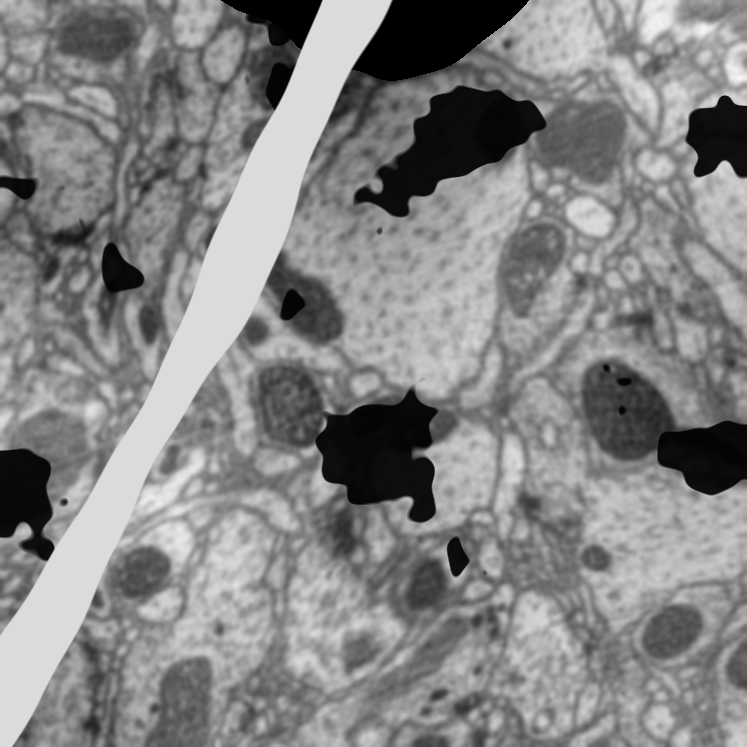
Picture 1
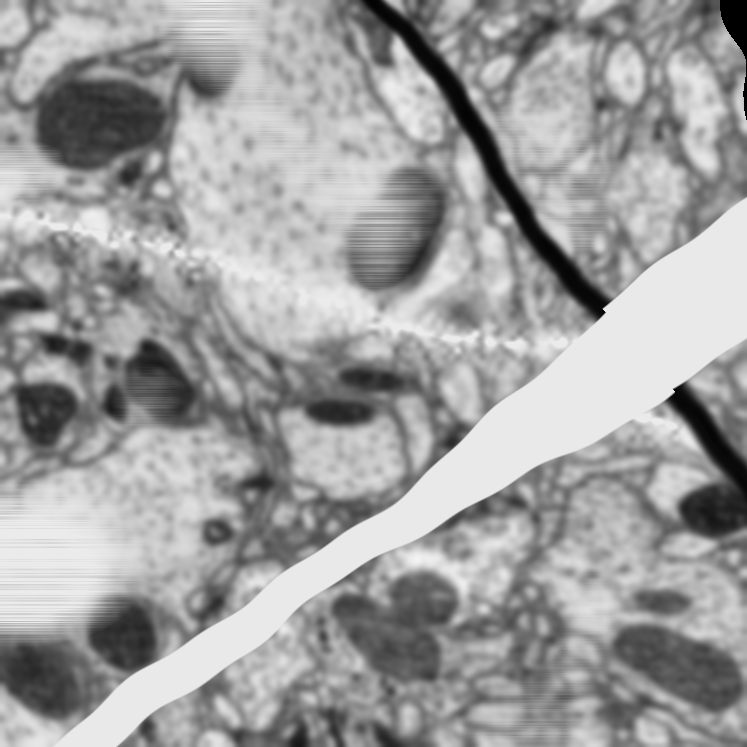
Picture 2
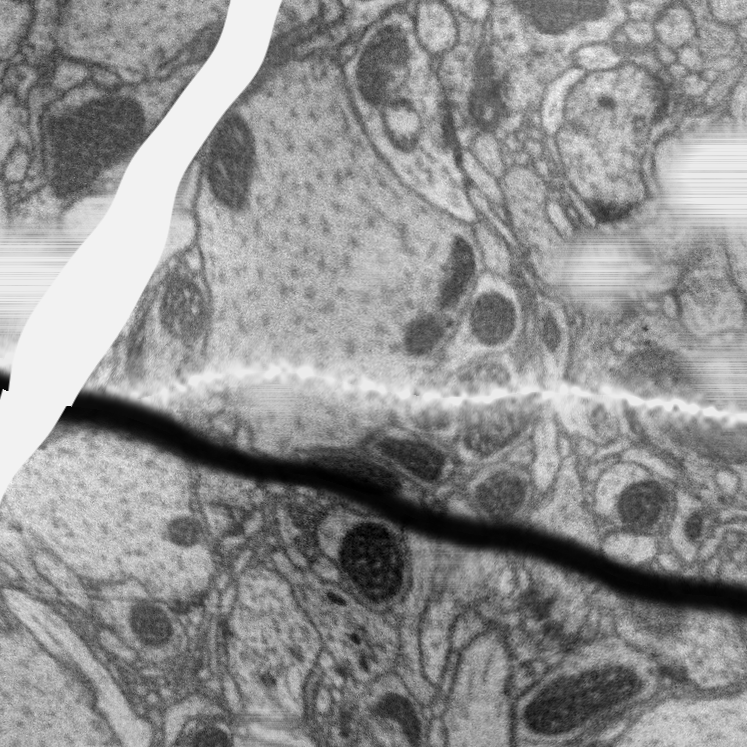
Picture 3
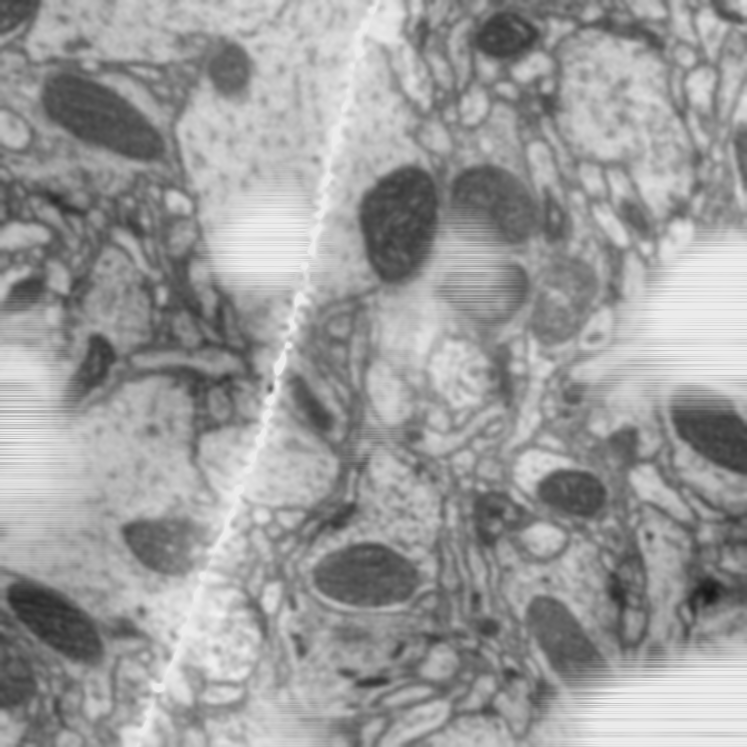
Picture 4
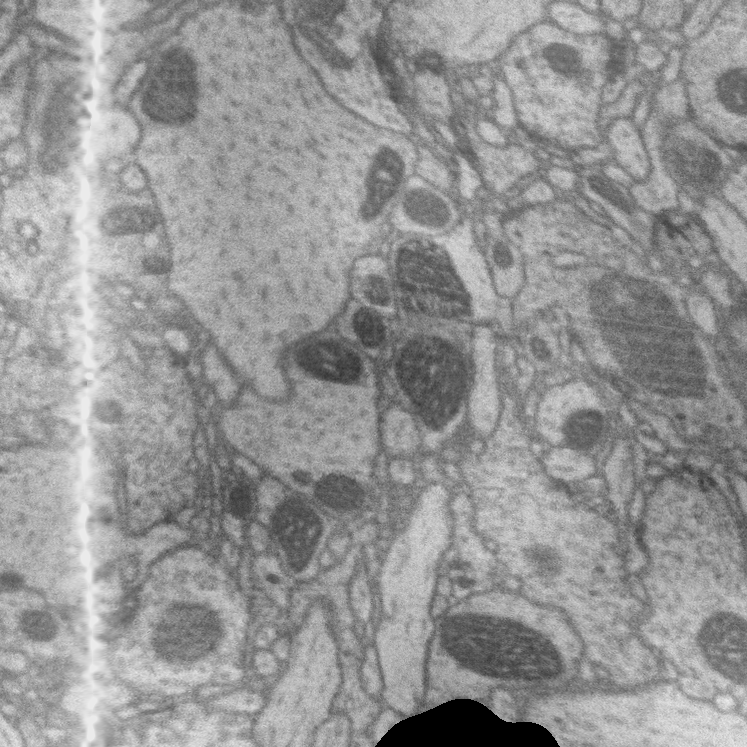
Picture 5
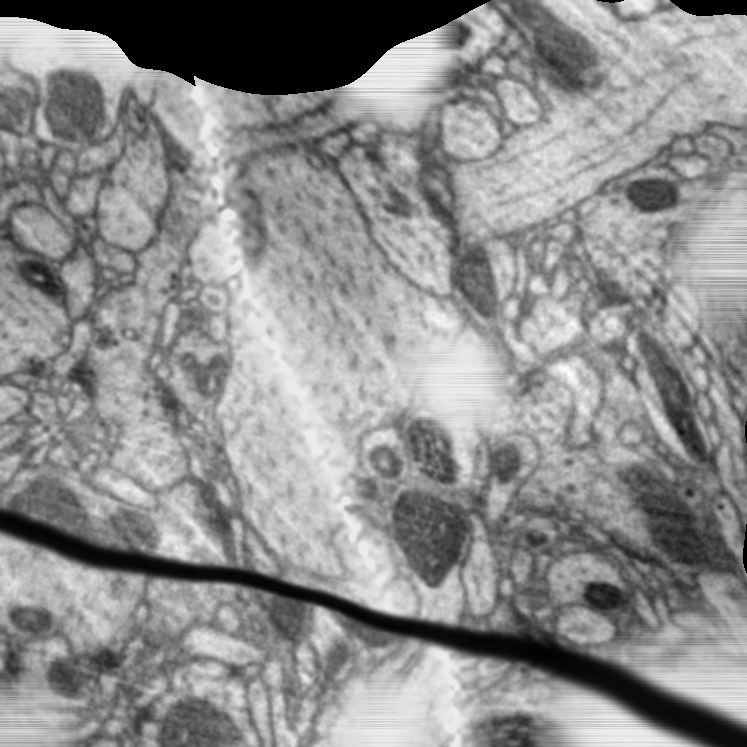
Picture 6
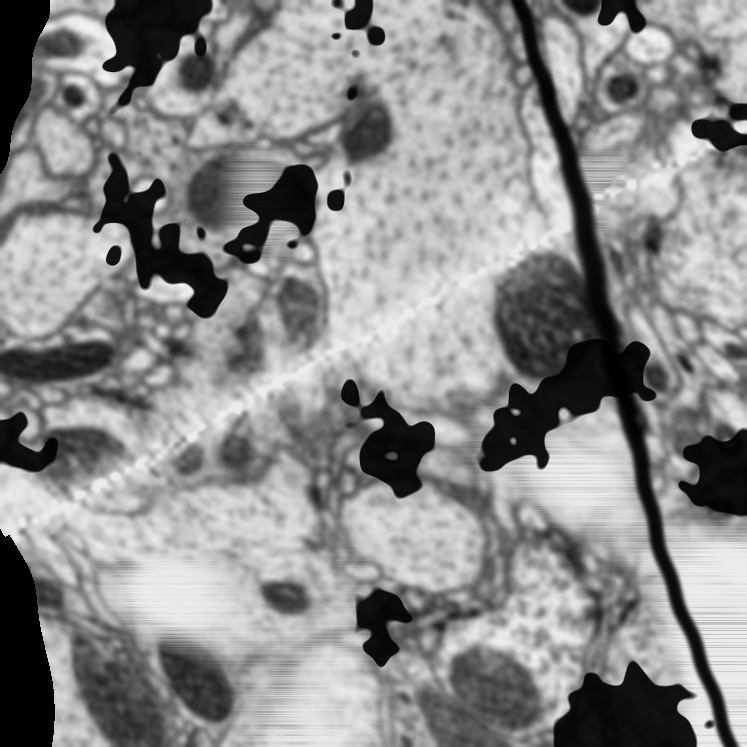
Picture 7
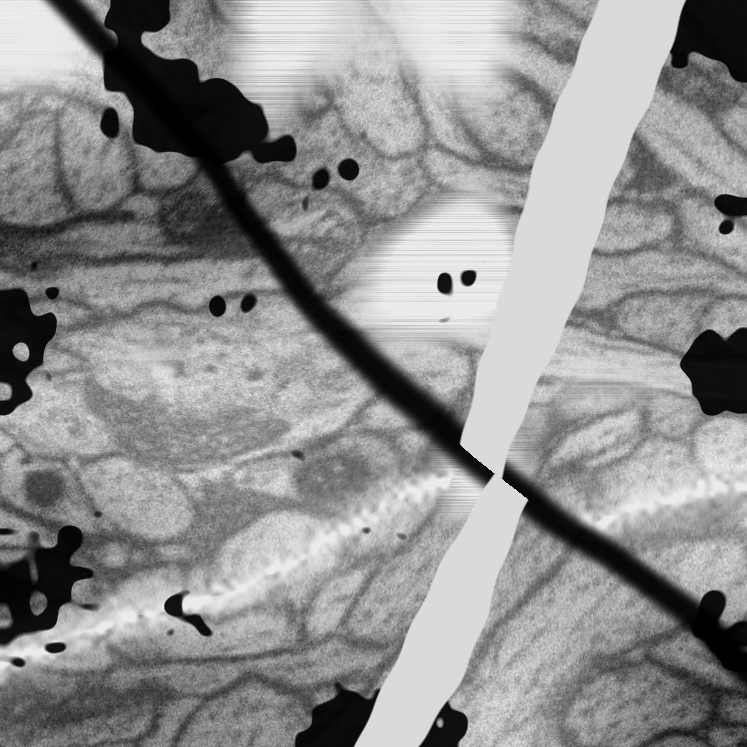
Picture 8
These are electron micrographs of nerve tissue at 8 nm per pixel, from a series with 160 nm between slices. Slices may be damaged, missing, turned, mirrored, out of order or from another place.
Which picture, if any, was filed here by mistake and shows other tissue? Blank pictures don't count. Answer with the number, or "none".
8

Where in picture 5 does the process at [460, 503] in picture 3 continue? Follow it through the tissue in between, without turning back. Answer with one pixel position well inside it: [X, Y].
[398, 431]

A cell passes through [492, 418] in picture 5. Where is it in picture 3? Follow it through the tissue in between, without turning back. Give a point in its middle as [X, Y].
[547, 464]

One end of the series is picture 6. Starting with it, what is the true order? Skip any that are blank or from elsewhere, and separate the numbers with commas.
6, 5, 3, 1, 2, 7, 4

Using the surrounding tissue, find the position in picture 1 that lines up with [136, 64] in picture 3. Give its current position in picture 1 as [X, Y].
[544, 81]

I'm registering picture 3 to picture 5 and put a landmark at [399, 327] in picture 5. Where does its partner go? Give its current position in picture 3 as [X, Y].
[464, 451]

